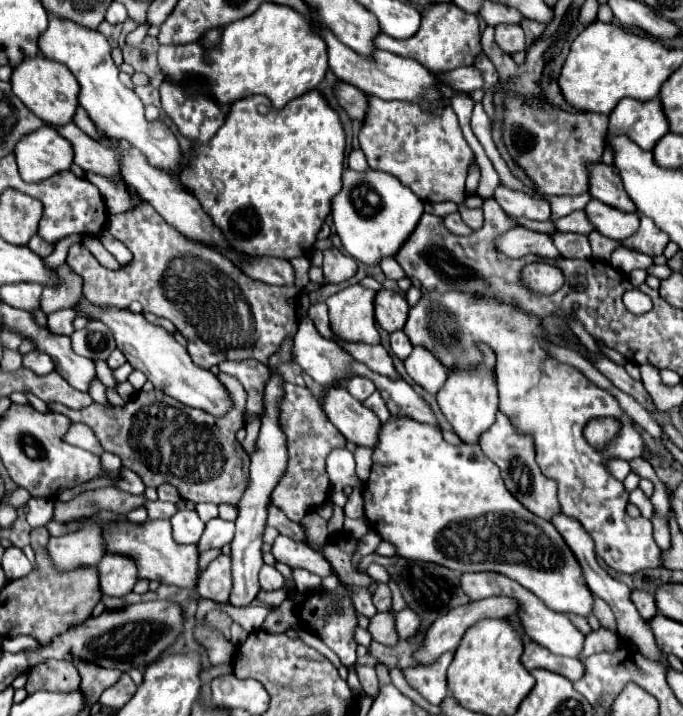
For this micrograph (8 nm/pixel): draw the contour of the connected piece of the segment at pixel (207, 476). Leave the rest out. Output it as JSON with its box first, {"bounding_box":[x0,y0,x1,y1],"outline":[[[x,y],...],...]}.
{"bounding_box":[63,372,249,504],"outline":[[[219,372],[221,384],[227,384],[235,402],[233,410],[223,418],[213,418],[201,410],[187,408],[175,398],[165,396],[159,390],[139,392],[123,408],[113,404],[97,404],[83,410],[65,408],[63,414],[71,422],[83,422],[91,426],[105,452],[117,454],[125,468],[131,468],[141,476],[145,486],[175,484],[185,500],[193,502],[229,502],[237,504],[249,480],[249,454],[235,438],[237,430],[245,426],[247,392],[233,376]]]}

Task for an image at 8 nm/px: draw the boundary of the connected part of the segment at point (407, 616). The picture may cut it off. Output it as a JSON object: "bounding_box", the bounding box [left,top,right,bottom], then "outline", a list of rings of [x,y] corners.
{"bounding_box":[395,608,421,640],"outline":[[[405,608],[405,610],[397,612],[395,628],[397,628],[399,638],[403,638],[403,640],[413,638],[413,636],[419,632],[419,626],[421,626],[421,618],[419,618],[419,614],[413,612],[411,608]]]}

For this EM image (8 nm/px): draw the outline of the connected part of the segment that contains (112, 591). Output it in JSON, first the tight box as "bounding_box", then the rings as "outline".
{"bounding_box":[97,554,137,596],"outline":[[[105,554],[97,568],[101,592],[107,596],[125,596],[133,590],[137,582],[137,568],[131,556]]]}

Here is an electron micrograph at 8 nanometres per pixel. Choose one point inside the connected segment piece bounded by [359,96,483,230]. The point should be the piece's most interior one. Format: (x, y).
(428, 153)

